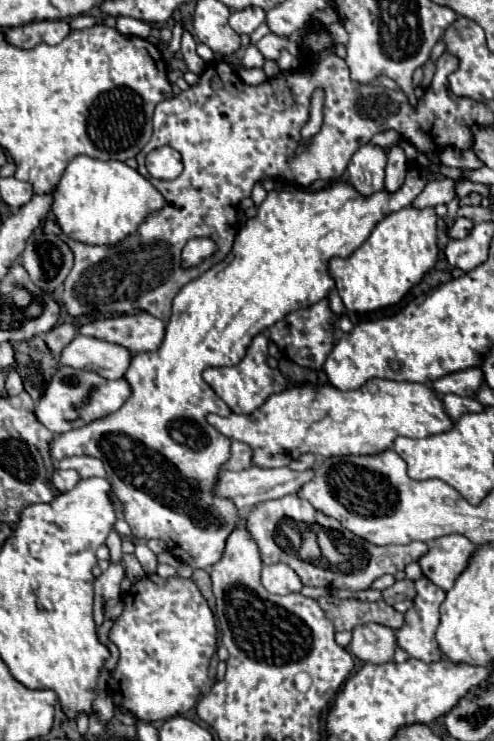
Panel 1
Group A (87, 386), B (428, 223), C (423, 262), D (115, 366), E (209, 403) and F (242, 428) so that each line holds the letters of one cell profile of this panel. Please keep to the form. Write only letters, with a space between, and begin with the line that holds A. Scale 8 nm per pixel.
A
B C
D
E
F

